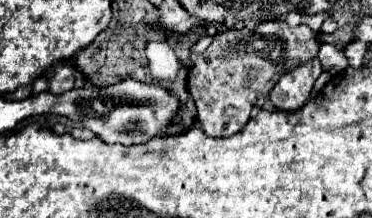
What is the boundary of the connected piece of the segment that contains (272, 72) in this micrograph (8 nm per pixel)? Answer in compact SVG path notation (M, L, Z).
M277 19L275 23L273 21L261 23L253 31L227 29L223 33L217 33L213 43L203 53L199 53L197 59L193 61L193 65L189 69L189 79L187 79L187 89L197 105L197 119L201 123L203 131L209 137L231 137L231 135L239 133L251 117L255 99L259 95L267 95L273 89L273 85L279 81L281 73L295 69L299 63L303 63L303 59L311 59L311 55L315 55L319 51L319 47L321 47L321 41L307 25L289 27L283 19Z

